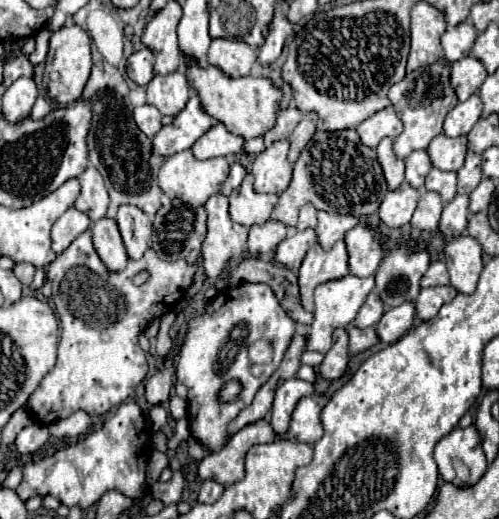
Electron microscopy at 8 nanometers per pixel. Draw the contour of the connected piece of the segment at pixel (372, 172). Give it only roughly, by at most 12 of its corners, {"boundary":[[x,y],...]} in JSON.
{"boundary":[[355,129],[317,131],[271,219],[369,217],[389,189]]}

